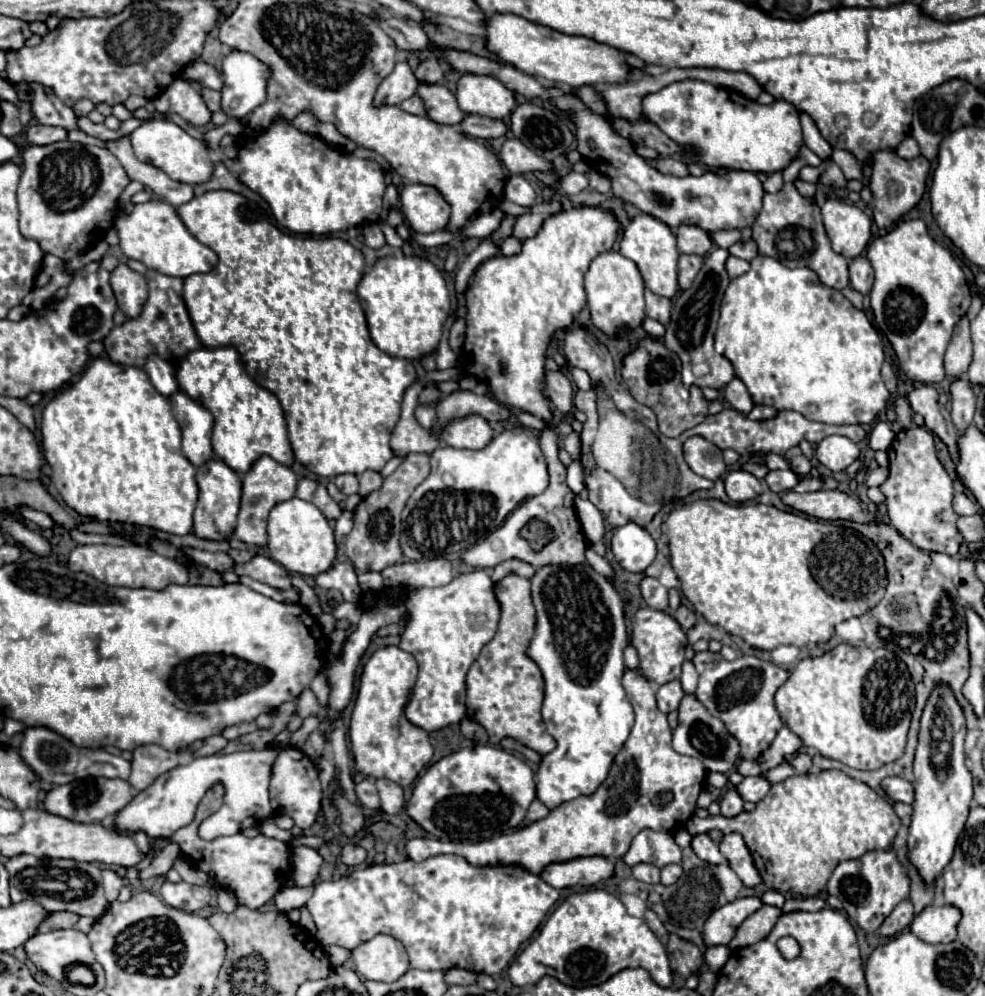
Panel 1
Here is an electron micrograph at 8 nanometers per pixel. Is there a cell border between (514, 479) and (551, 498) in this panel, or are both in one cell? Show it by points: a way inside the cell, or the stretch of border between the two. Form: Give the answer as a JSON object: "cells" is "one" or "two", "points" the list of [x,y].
{"cells":"two","points":[[495,531],[499,526],[503,525],[508,515],[519,504],[533,496],[542,494],[550,484],[547,461],[541,448],[539,433]]}

